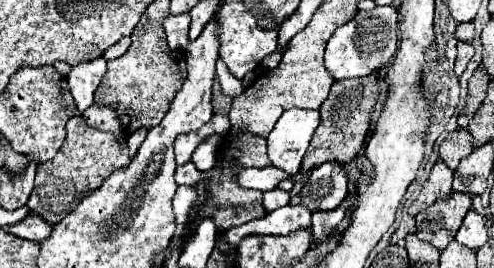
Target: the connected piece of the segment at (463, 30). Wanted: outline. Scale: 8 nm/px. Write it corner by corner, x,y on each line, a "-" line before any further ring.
461,22
457,26
457,40
465,40
465,42
471,42
473,40
473,34
475,34
475,28
473,28
473,22

